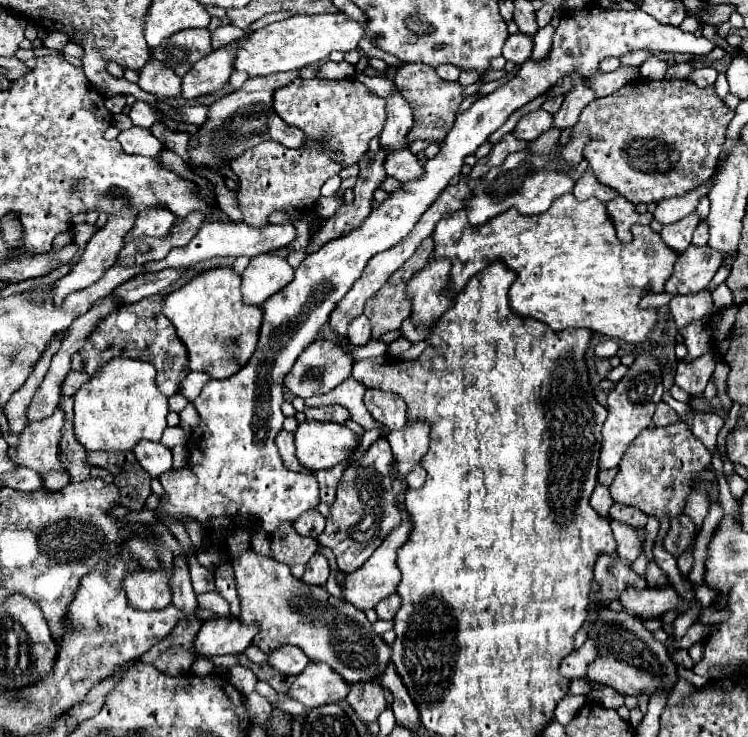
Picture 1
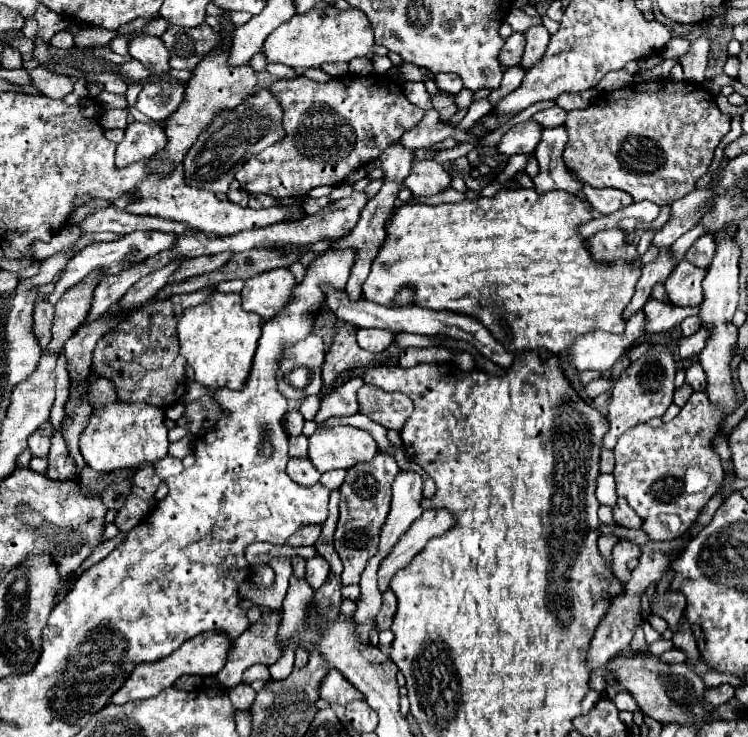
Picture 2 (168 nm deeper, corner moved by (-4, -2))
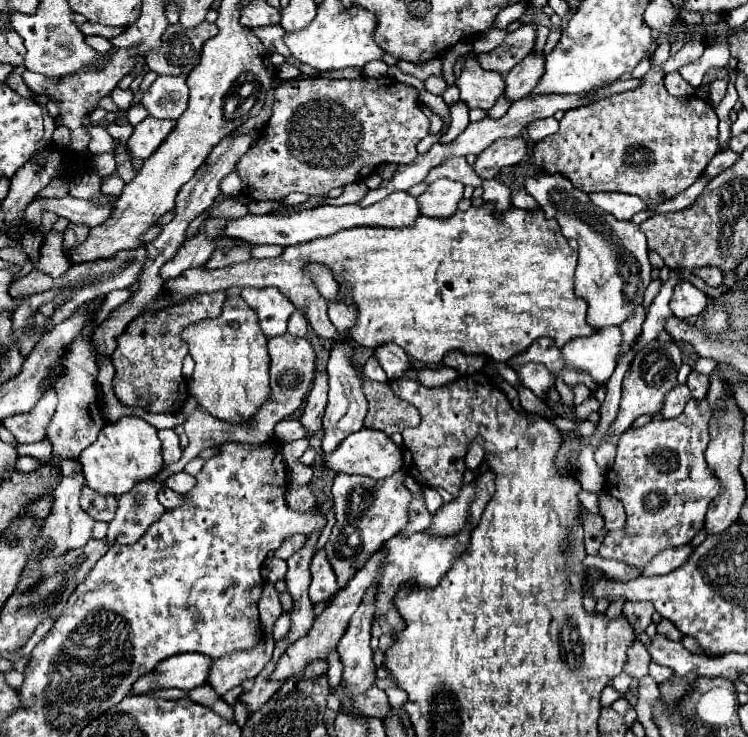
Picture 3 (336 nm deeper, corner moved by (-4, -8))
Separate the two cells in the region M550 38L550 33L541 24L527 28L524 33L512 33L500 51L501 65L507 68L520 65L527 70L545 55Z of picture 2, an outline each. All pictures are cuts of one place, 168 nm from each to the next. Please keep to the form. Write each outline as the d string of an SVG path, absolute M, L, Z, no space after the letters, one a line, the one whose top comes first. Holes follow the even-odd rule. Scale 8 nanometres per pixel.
M541 24L527 28L523 35L526 38L526 46L520 66L527 70L545 55L551 36L544 25Z
M514 32L505 40L505 44L500 51L501 65L509 68L515 65L520 65L523 59L523 52L526 46L526 38L523 33Z

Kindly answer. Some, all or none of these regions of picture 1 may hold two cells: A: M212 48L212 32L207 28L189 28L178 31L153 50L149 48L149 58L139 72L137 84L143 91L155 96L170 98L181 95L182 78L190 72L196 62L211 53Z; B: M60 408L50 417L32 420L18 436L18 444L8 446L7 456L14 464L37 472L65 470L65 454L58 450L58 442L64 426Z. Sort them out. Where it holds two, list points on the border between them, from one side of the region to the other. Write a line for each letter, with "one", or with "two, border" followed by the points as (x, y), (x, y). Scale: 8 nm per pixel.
A: two, border (153, 50), (152, 54), (168, 65), (181, 78)
B: one

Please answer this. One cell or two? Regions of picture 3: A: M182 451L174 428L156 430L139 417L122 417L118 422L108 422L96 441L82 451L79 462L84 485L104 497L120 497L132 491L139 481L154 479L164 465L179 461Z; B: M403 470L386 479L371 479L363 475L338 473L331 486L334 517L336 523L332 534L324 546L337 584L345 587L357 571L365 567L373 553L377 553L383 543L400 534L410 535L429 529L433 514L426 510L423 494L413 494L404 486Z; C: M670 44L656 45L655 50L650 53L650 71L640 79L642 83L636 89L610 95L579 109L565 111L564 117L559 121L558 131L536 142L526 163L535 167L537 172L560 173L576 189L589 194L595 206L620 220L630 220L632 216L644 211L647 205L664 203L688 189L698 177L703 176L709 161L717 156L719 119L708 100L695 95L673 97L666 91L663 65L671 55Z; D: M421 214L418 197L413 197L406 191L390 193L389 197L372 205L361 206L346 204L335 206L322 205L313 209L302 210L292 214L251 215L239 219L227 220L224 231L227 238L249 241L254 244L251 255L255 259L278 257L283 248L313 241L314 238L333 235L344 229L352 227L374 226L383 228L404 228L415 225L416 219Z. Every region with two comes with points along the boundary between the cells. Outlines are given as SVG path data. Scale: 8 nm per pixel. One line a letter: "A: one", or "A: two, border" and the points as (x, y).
A: two, border (157, 430), (156, 436), (160, 443), (162, 460), (165, 464)
B: two, border (413, 494), (410, 497), (407, 510), (408, 521), (405, 528), (401, 531)
C: two, border (588, 193), (596, 191), (625, 192), (639, 196), (647, 204)
D: two, border (254, 244), (273, 243), (282, 248)

